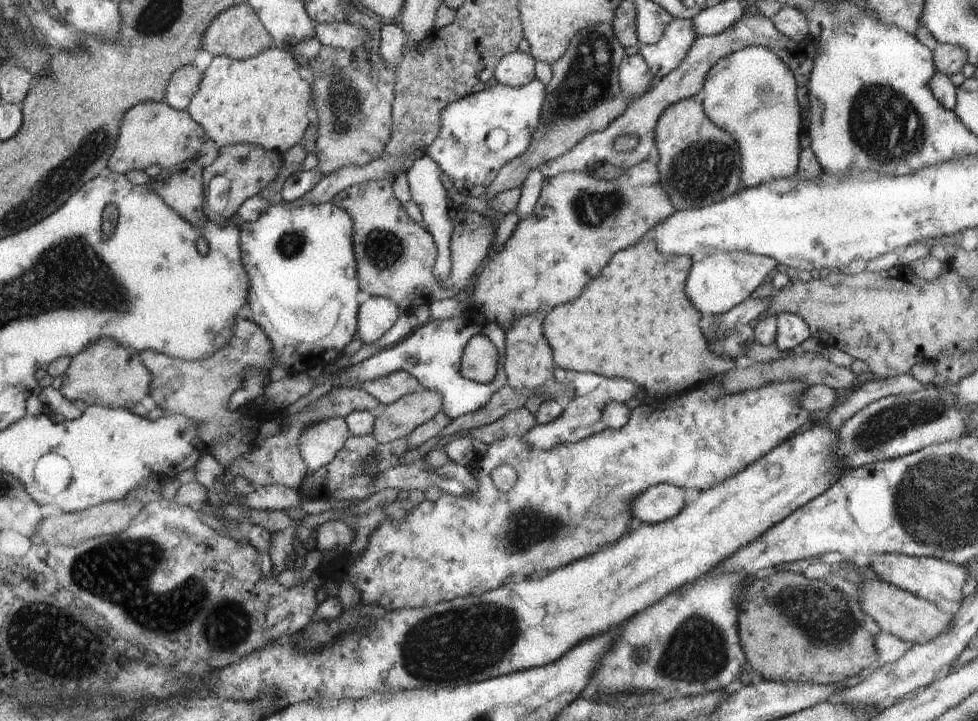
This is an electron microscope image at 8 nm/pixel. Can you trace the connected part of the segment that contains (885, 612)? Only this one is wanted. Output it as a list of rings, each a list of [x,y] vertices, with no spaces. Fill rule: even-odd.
[[[878,577],[864,581],[858,587],[862,603],[862,611],[876,620],[875,624],[881,632],[891,633],[902,641],[910,644],[932,641],[935,637],[946,632],[953,616],[938,609],[936,603],[923,600],[910,592],[897,588],[892,584],[882,582]]]

